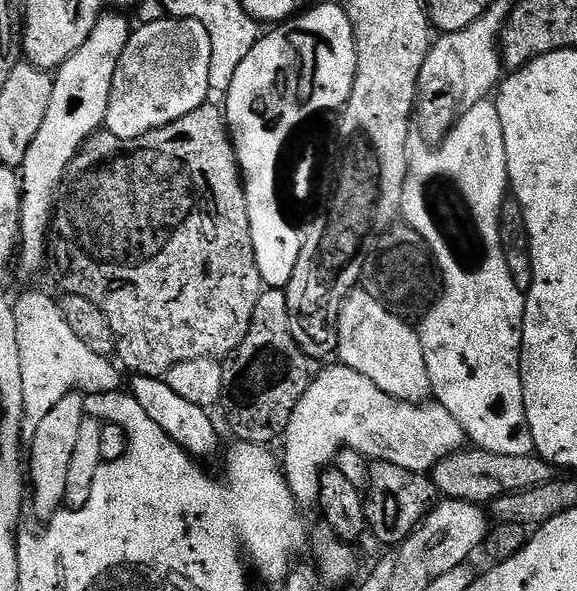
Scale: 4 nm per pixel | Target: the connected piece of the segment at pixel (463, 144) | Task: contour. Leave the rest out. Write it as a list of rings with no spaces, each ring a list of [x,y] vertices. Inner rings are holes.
[[[484,101],[473,105],[473,109],[460,114],[459,119],[459,131],[455,131],[455,135],[451,135],[451,139],[447,139],[447,147],[443,147],[443,151],[439,151],[439,155],[431,155],[431,159],[427,159],[427,155],[415,155],[415,159],[407,156],[409,174],[407,176],[407,183],[403,186],[401,219],[406,226],[412,227],[422,239],[427,240],[431,247],[431,253],[435,257],[436,264],[441,272],[441,283],[443,286],[435,306],[422,319],[418,320],[417,330],[419,332],[419,340],[423,346],[423,352],[425,353],[425,365],[429,369],[434,398],[444,405],[463,403],[464,411],[461,411],[461,415],[464,420],[480,419],[483,422],[482,450],[492,451],[505,457],[525,457],[526,455],[535,454],[533,433],[529,429],[527,418],[525,417],[525,397],[523,396],[521,365],[519,364],[521,349],[523,348],[523,314],[525,313],[527,297],[524,291],[517,289],[517,281],[513,281],[513,273],[509,273],[509,265],[505,261],[503,242],[501,241],[500,221],[503,217],[503,205],[509,198],[507,161],[505,159],[505,133],[501,133],[501,117],[499,116],[498,106],[491,101]],[[427,175],[451,175],[451,179],[455,179],[455,183],[459,183],[459,189],[457,189],[459,191],[457,193],[457,209],[440,211],[436,216],[427,211],[424,207],[423,186],[421,186],[423,179],[427,179]]]

